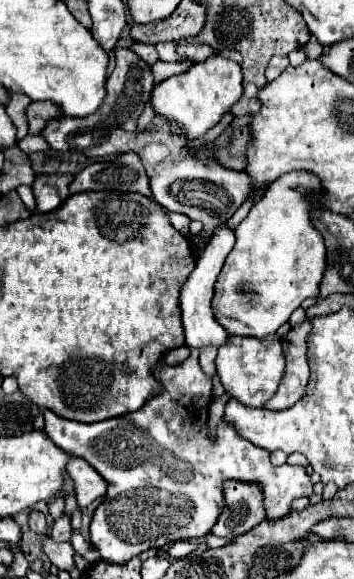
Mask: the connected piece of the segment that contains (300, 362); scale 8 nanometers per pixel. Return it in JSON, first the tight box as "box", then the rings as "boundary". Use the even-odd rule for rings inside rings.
{"box":[264,318,312,410],"boundary":[[[306,318],[300,326],[292,326],[282,338],[286,370],[280,380],[276,394],[264,404],[268,410],[286,410],[302,398],[308,382],[308,360],[306,360],[306,336],[312,322]]]}

